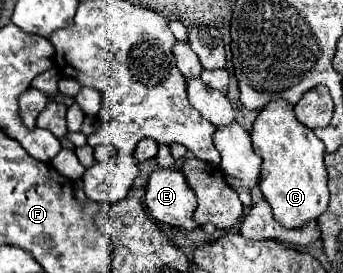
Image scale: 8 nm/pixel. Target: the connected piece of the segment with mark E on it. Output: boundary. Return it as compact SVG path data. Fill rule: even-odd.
M180 170L152 172L146 184L144 206L158 222L176 226L180 230L194 230L198 226L192 220L196 196Z

